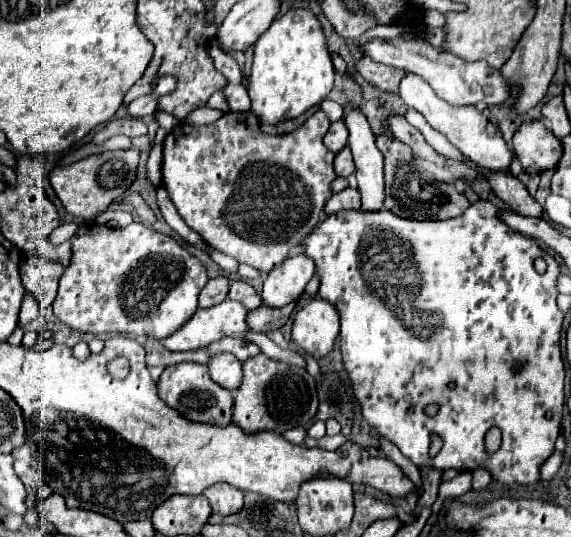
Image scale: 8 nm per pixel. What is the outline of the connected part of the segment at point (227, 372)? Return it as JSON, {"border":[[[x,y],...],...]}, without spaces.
{"border":[[[219,353],[219,355],[211,357],[207,367],[209,367],[211,379],[217,385],[221,385],[221,387],[225,387],[229,391],[235,391],[237,385],[241,383],[241,379],[243,379],[241,361],[235,359],[233,355],[229,355],[229,353]]]}

